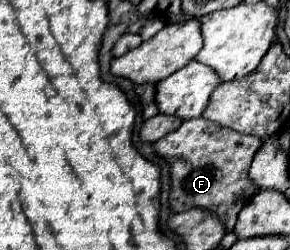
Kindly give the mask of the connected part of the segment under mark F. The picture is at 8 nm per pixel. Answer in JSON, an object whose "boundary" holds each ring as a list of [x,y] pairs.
{"boundary":[[[204,118],[182,122],[178,130],[154,144],[154,154],[170,164],[170,210],[184,212],[204,208],[232,232],[242,206],[254,196],[254,184],[248,180],[252,156],[260,148],[260,138],[222,128]]]}

